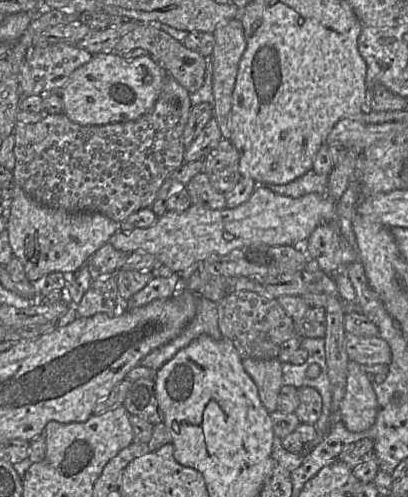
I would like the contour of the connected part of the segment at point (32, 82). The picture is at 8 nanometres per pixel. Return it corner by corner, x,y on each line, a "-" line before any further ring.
52,43
46,46
31,47
25,57
20,79
22,96
43,95
59,92
67,83
71,74
80,66
92,60
94,55
85,49
69,43

